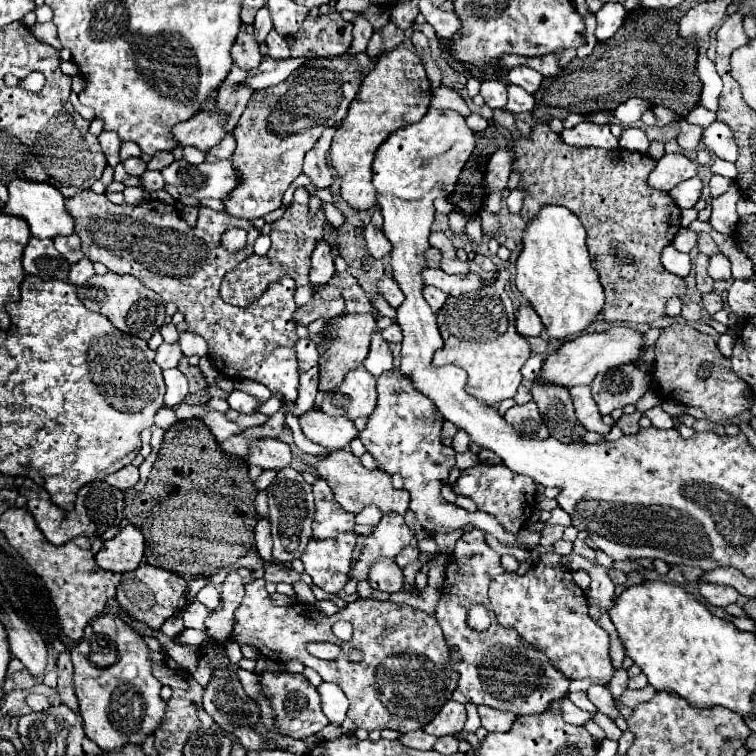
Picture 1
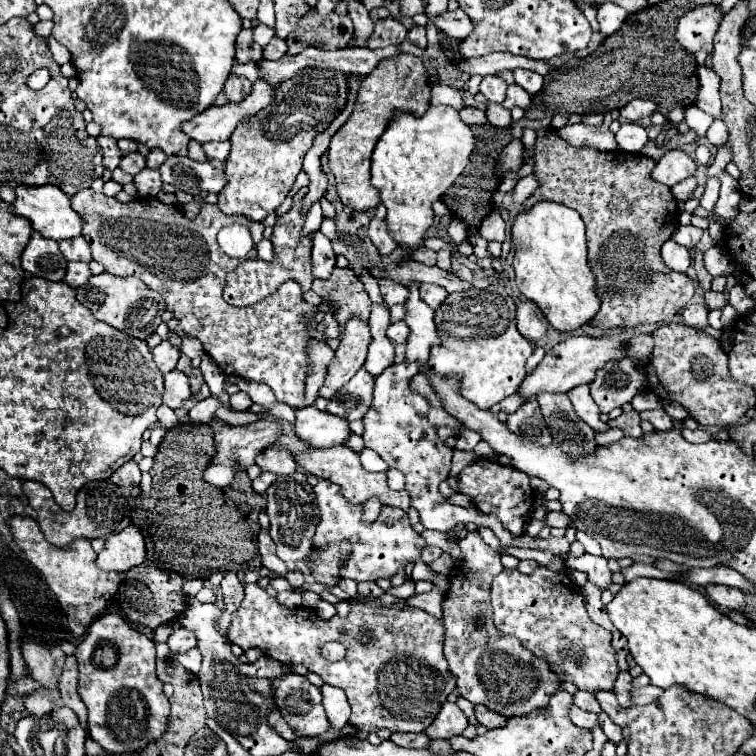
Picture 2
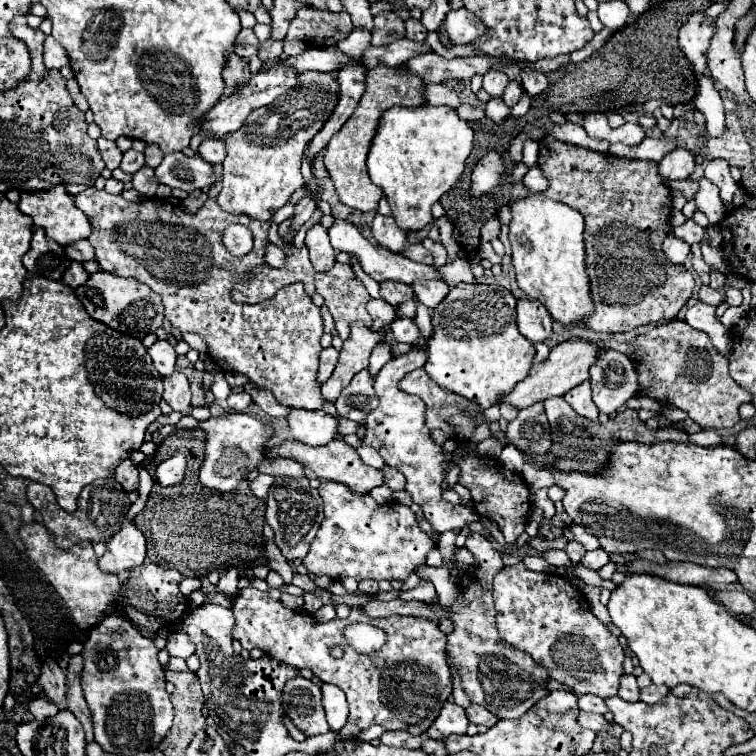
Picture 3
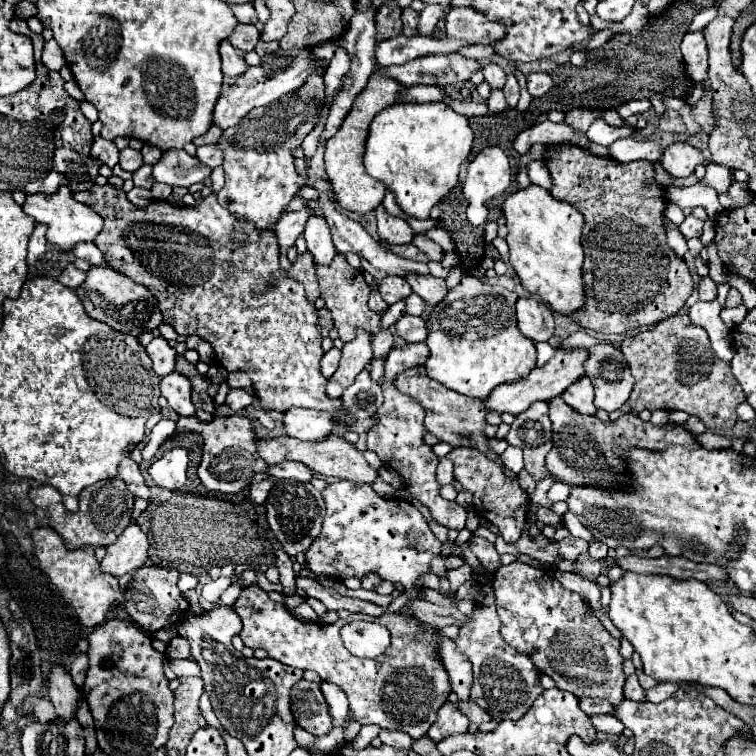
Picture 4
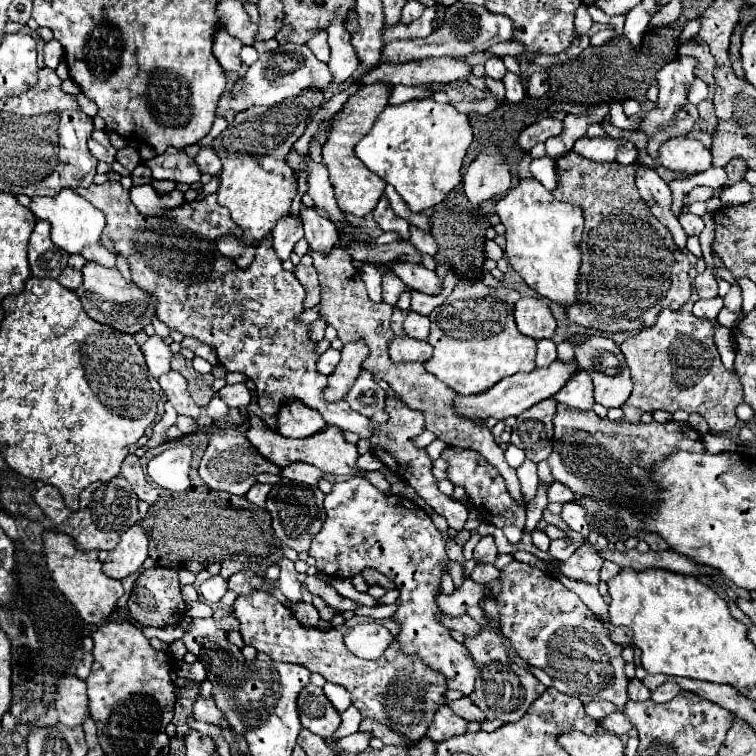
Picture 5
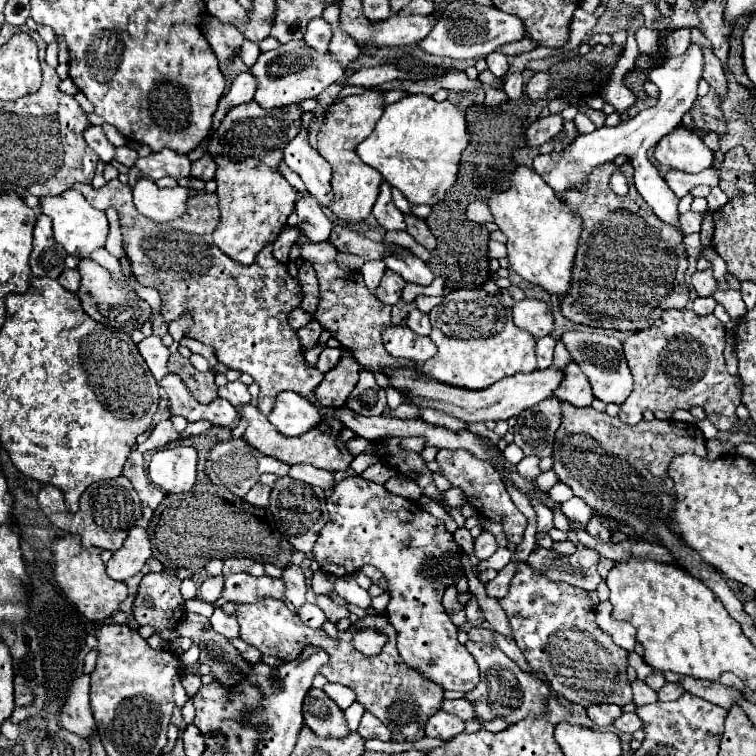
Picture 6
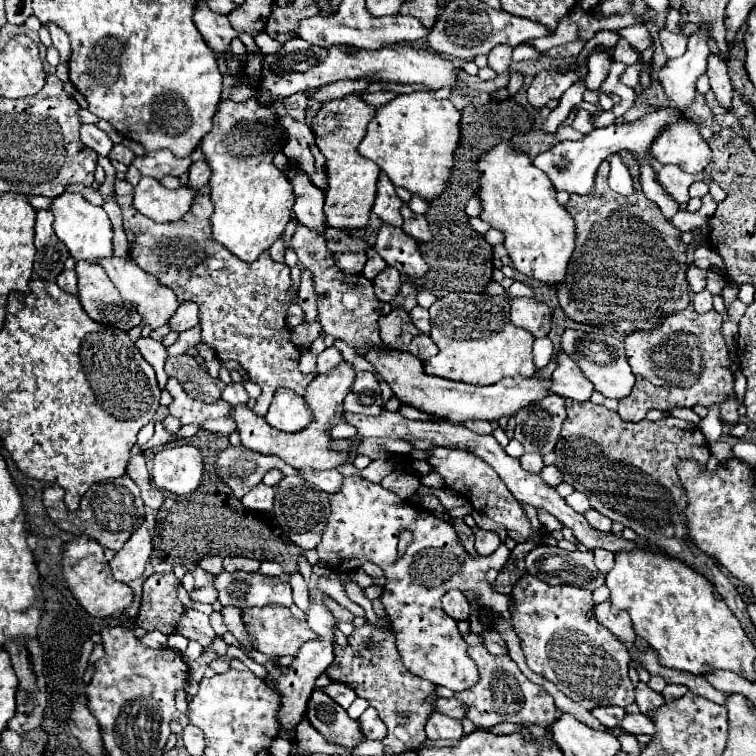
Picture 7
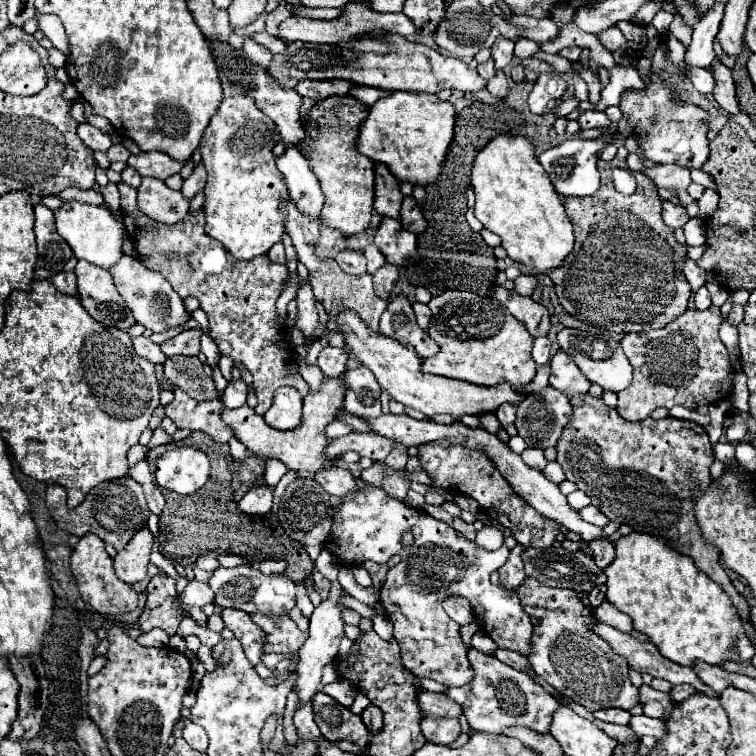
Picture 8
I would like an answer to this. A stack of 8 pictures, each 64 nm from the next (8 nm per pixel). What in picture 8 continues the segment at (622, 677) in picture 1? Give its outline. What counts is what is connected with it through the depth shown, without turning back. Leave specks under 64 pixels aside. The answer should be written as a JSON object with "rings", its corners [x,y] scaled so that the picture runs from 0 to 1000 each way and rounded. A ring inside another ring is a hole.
{"rings":[[[849,907],[847,910],[847,931],[852,937],[852,944],[860,950],[876,950],[881,952],[889,944],[892,929],[881,915],[870,915],[862,907]]]}

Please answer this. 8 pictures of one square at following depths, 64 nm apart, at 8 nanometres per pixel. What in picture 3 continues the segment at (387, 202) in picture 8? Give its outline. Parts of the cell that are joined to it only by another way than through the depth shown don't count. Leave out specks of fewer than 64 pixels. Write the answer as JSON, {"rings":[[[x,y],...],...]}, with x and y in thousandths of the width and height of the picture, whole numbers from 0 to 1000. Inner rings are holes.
{"rings":[[[497,283],[492,294],[492,310],[503,325],[511,325],[519,333],[532,333],[540,320],[540,307],[532,307],[524,291],[519,291],[519,286]]]}

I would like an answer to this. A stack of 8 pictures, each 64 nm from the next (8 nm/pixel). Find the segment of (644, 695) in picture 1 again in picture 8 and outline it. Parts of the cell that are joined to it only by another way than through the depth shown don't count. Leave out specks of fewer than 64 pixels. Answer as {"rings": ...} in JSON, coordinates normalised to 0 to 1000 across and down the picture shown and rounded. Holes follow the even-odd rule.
{"rings":[[[897,905],[897,907],[892,907],[892,910],[886,913],[886,923],[889,923],[892,929],[902,929],[902,926],[907,926],[907,923],[915,921],[915,918],[921,918],[921,910],[915,910],[913,905]]]}

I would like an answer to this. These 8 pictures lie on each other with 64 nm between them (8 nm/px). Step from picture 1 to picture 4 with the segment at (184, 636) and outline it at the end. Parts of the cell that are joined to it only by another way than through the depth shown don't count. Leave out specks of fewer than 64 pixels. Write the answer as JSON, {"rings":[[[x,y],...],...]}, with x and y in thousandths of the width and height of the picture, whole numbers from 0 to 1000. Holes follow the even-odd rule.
{"rings":[[[233,841],[225,847],[222,857],[220,857],[220,868],[222,870],[249,870],[251,868],[251,852],[246,844]]]}

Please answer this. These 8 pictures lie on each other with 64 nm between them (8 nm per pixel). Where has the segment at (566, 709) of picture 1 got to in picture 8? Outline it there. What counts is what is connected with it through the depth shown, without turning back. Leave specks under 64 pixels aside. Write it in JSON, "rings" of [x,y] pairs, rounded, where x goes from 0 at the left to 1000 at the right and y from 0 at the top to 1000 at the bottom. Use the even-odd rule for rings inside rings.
{"rings":[[[836,947],[833,958],[831,958],[844,974],[865,974],[868,979],[876,979],[884,966],[881,966],[881,955],[878,952],[868,952],[868,950],[857,950],[857,947]]]}

